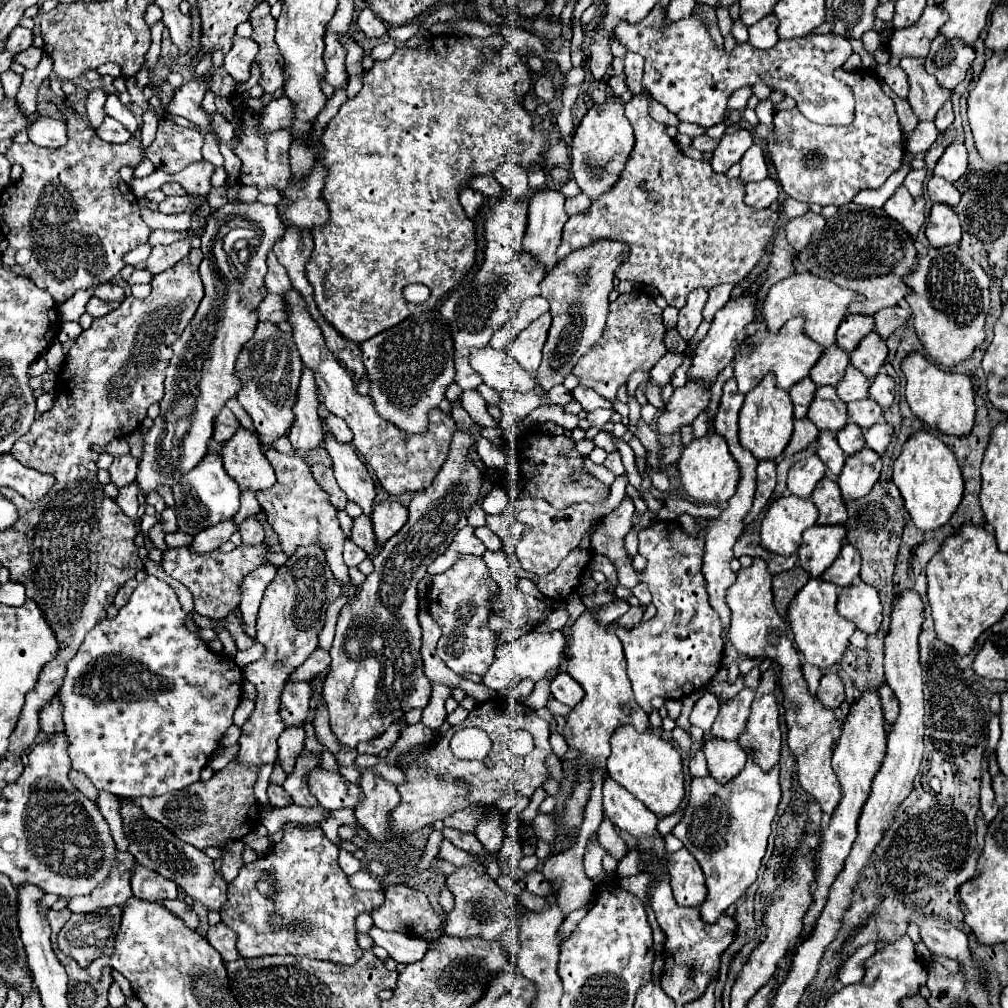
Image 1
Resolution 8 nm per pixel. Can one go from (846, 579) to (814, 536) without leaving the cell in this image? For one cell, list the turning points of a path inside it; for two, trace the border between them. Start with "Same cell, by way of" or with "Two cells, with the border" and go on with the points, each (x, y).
Two cells, with the border (820, 578), (821, 573), (827, 567), (830, 567), (839, 556), (840, 550), (844, 542), (846, 542)

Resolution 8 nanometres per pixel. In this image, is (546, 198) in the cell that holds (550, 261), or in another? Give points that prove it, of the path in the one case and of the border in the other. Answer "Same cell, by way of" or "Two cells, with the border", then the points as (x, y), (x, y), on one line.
Same cell, by way of (544, 254), (546, 231)

